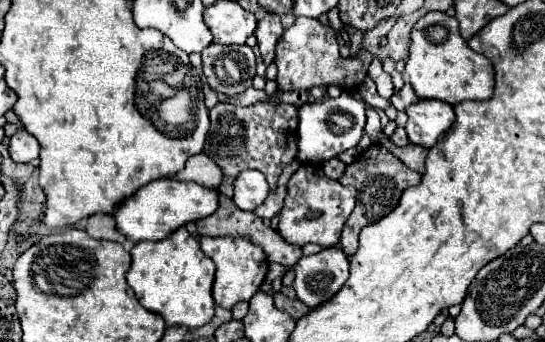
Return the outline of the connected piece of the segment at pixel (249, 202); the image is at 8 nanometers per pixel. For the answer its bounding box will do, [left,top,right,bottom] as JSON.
[234,170,268,210]

